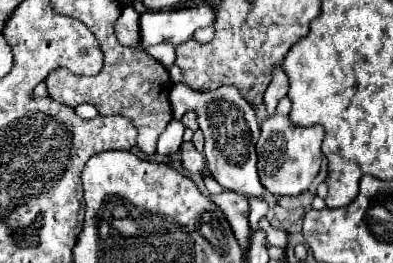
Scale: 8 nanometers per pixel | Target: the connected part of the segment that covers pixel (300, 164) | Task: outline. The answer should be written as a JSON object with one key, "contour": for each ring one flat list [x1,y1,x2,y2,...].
{"contour":[[272,115,262,123,260,131,262,135,256,145,256,153,258,153,258,175,264,189,276,197,300,195,308,191,308,187,312,185,312,181,320,171,320,161,322,161,320,145,324,139,324,129,296,127,290,123,288,117]]}

